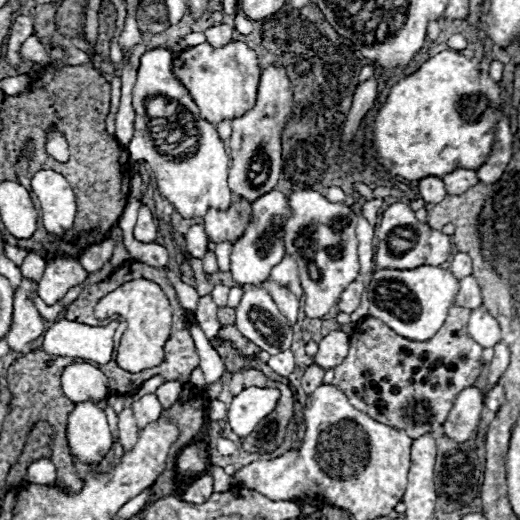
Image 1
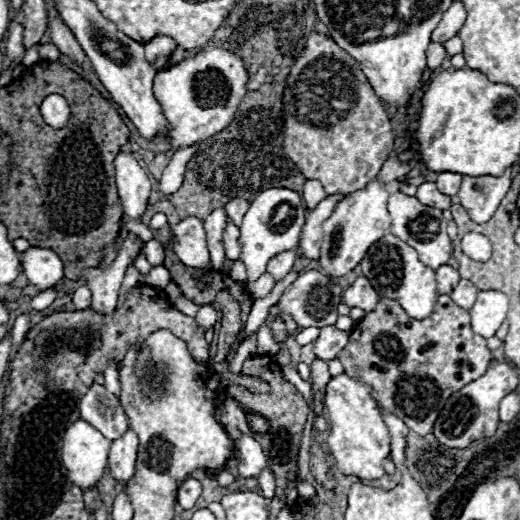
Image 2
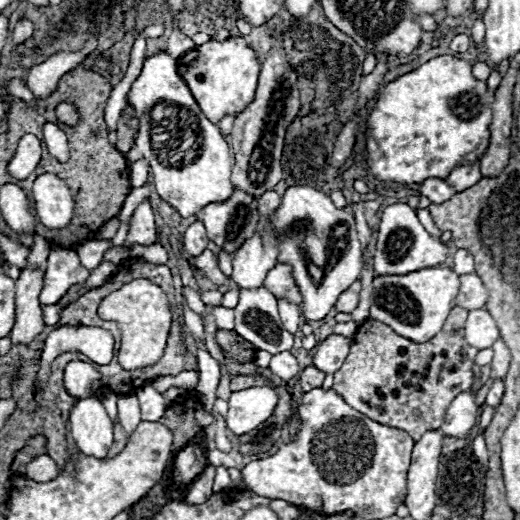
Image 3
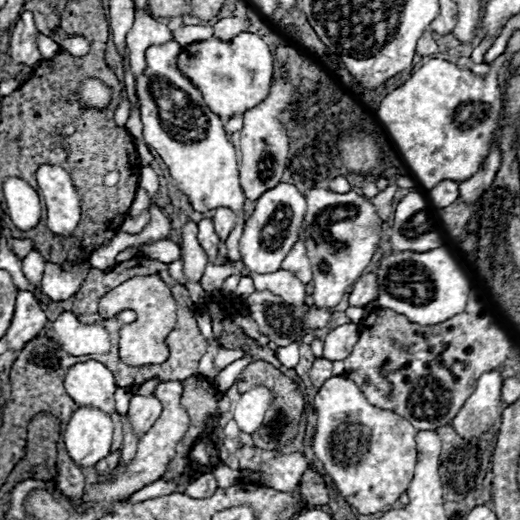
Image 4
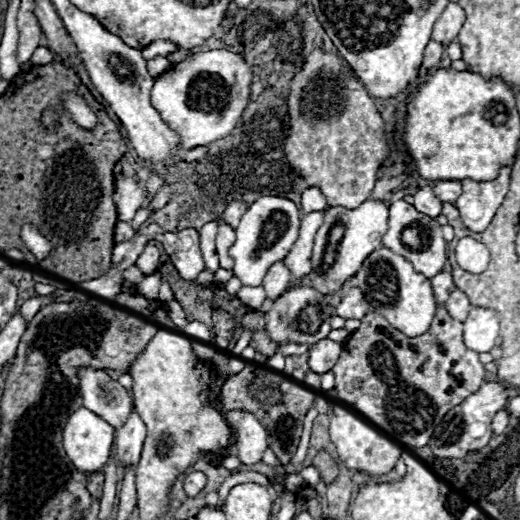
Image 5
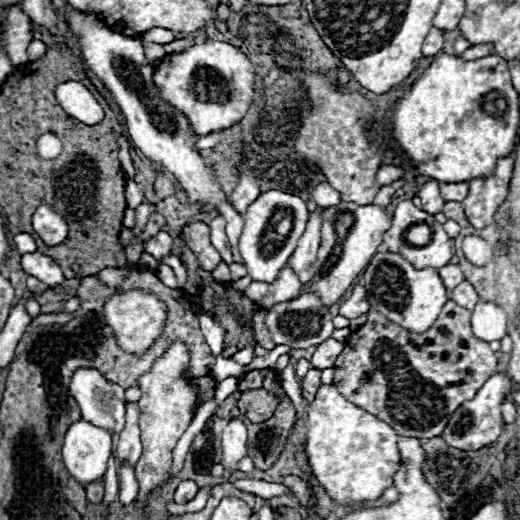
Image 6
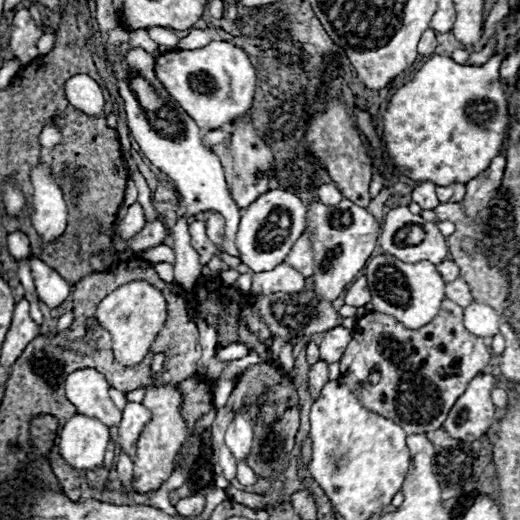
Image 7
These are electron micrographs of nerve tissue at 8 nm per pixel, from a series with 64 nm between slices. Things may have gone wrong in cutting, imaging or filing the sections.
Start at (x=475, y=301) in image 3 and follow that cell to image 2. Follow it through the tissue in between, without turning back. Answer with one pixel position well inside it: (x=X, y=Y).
(x=465, y=294)

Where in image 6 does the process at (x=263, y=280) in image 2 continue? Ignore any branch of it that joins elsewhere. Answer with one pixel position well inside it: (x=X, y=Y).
(x=257, y=291)

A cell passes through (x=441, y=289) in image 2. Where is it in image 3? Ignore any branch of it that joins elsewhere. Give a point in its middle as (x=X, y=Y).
(x=464, y=261)

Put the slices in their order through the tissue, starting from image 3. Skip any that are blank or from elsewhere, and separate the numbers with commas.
3, 1, 4, 7, 6, 5, 2

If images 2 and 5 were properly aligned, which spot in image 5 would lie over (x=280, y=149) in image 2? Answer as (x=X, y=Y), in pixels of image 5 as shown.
(x=277, y=155)

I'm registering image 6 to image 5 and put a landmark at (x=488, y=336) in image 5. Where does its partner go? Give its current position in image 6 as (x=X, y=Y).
(x=496, y=325)

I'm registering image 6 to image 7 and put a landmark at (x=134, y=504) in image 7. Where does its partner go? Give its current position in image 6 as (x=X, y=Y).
(x=135, y=502)

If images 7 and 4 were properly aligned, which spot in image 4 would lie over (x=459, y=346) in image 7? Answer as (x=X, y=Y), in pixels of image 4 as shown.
(x=484, y=336)

